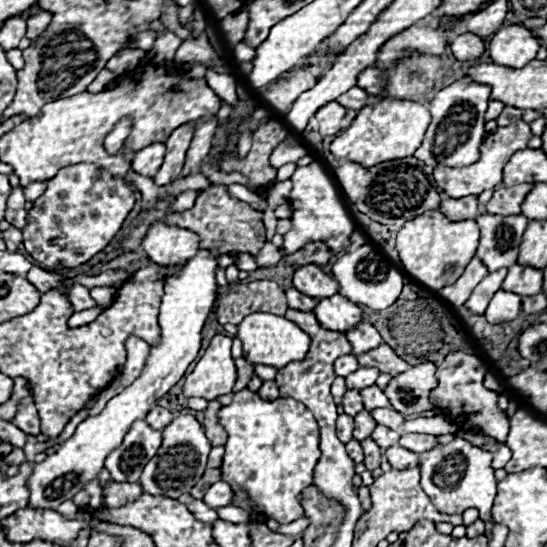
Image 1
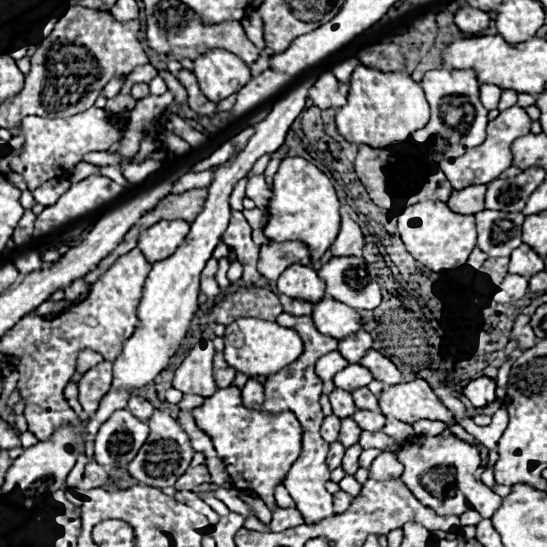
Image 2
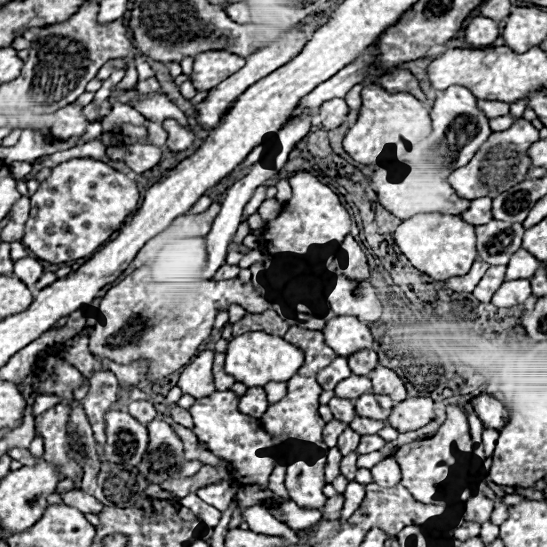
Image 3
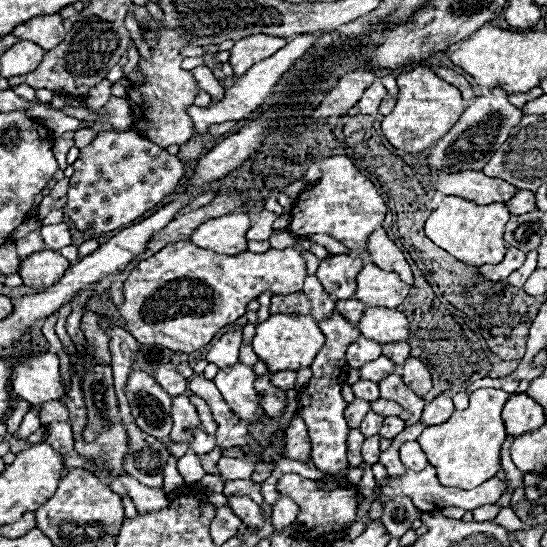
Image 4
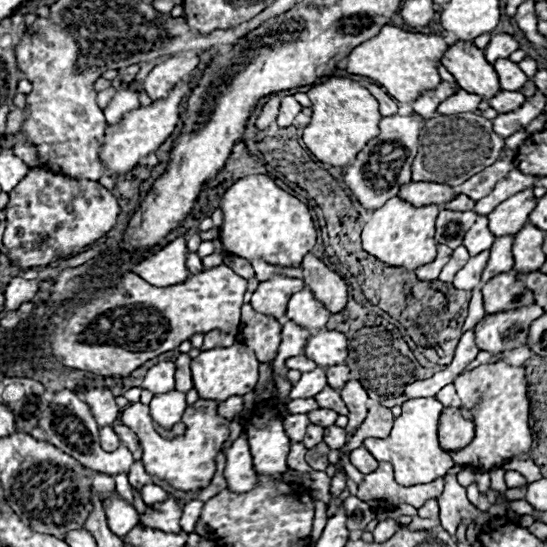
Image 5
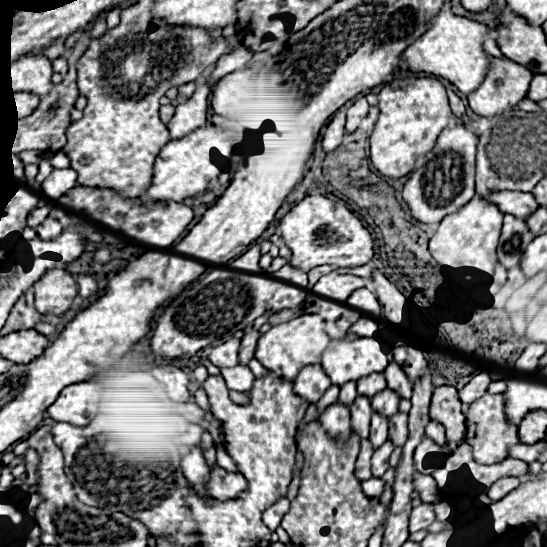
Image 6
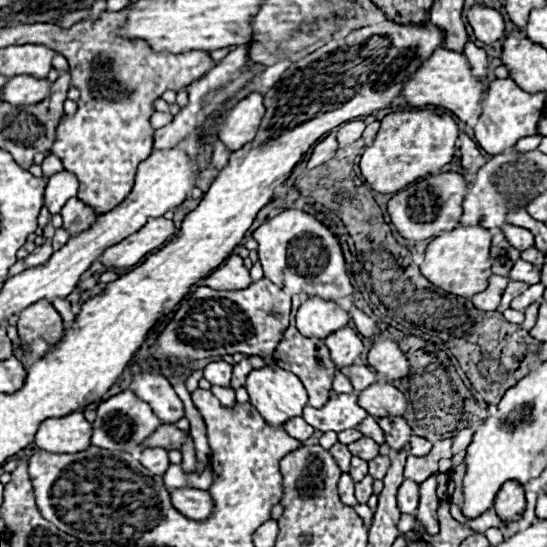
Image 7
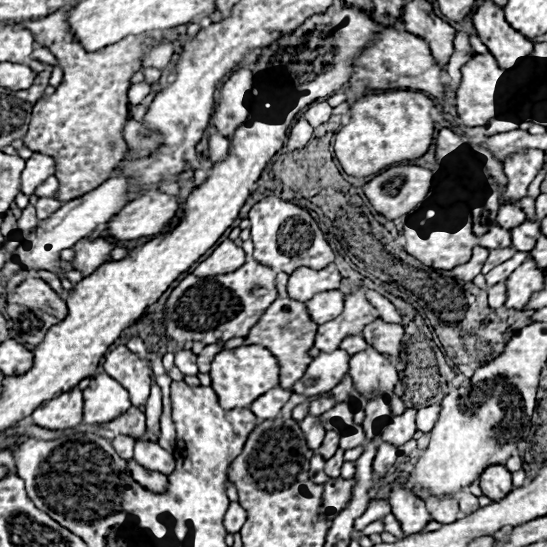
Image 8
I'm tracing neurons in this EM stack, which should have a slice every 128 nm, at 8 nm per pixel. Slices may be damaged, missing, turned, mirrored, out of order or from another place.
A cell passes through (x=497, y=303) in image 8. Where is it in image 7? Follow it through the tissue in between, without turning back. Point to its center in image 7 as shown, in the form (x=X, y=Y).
(x=530, y=315)

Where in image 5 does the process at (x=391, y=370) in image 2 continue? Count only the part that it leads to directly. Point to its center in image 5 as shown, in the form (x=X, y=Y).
(x=353, y=395)

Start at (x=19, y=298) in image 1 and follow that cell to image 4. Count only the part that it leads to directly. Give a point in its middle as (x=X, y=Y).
(x=41, y=271)

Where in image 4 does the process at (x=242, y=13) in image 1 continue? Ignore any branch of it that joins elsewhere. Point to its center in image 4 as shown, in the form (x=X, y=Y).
(x=207, y=0)

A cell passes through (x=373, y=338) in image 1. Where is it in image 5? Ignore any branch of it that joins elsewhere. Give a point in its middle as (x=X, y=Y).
(x=336, y=376)

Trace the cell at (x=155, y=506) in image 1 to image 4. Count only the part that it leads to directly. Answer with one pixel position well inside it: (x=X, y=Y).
(x=152, y=544)

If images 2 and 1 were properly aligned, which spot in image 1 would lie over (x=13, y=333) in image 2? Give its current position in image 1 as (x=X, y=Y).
(x=37, y=350)

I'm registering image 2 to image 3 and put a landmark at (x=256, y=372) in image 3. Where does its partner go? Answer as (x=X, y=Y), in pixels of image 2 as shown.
(x=252, y=365)

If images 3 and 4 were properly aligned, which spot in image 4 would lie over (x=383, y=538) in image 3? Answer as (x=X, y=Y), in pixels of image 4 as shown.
(x=407, y=521)

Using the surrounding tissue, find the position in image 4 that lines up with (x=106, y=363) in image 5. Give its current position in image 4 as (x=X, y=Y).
(x=174, y=335)

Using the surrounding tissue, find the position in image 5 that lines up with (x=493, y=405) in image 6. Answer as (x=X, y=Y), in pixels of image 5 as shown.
(x=422, y=420)

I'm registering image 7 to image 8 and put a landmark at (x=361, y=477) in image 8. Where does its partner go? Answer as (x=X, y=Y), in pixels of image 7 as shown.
(x=389, y=504)

